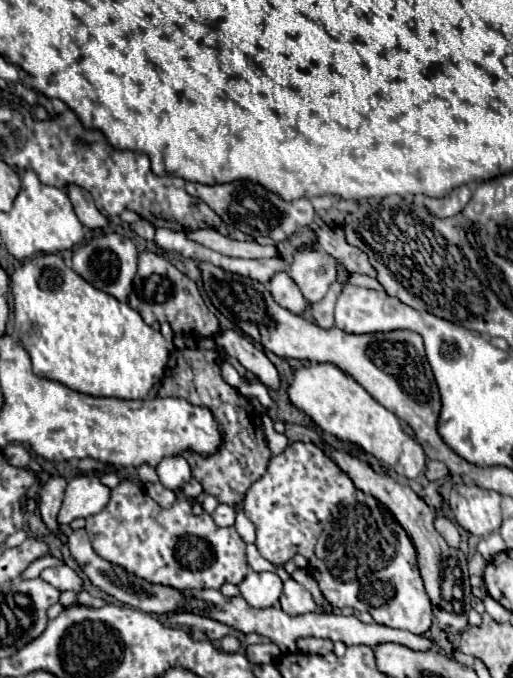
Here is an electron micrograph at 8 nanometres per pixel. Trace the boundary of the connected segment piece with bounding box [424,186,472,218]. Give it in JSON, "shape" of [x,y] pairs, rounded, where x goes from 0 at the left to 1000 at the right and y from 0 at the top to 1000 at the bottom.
{"shape":[[[897,274],[869,292],[830,292],[827,304],[842,319],[873,322],[873,319],[889,319],[889,313],[901,313],[904,301],[912,301],[916,292],[920,292],[920,280],[912,274]]]}

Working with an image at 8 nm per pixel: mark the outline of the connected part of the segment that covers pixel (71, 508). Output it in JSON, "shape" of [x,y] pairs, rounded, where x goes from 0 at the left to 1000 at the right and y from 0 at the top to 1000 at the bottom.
{"shape":[[[148,702],[133,711],[121,749],[113,755],[113,773],[136,773],[144,764],[172,764],[191,758],[214,735],[214,720],[207,720],[191,702]]]}

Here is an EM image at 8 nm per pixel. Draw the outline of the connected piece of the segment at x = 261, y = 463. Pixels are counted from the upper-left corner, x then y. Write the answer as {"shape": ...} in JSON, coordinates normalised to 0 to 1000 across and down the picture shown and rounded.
{"shape":[[[398,513],[343,516],[331,522],[331,531],[327,531],[327,546],[331,546],[327,555],[335,560],[312,563],[308,584],[312,587],[327,587],[327,584],[359,587],[370,596],[405,602],[413,608],[425,625],[429,643],[433,643],[433,655],[409,673],[390,673],[386,667],[366,664],[363,678],[374,690],[374,702],[394,714],[398,726],[421,732],[425,740],[468,746],[487,714],[495,714],[519,696],[530,667],[519,655],[507,611],[495,608],[483,587],[476,587],[460,572],[437,563],[429,552],[429,540],[433,540],[433,531],[417,516],[398,516]]]}

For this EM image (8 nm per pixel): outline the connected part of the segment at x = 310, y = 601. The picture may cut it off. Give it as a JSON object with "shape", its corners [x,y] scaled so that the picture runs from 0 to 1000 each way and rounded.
{"shape":[[[569,850],[561,855],[554,855],[546,894],[561,906],[593,906],[593,903],[616,903],[620,900],[608,876],[585,858],[577,858]]]}

